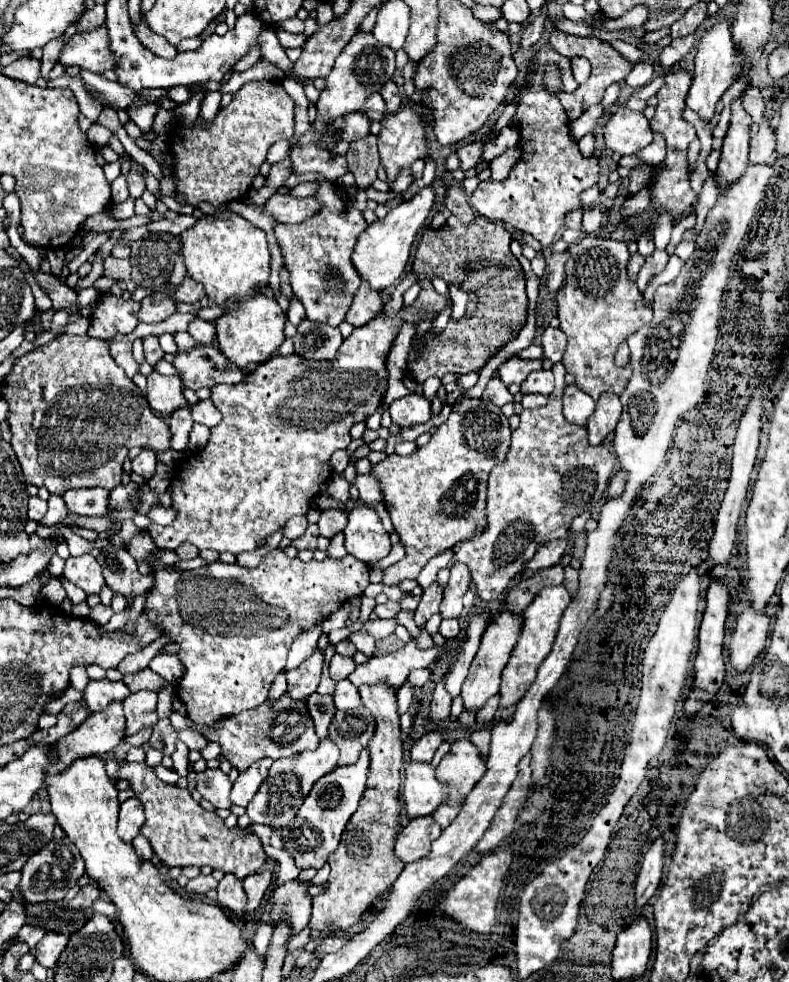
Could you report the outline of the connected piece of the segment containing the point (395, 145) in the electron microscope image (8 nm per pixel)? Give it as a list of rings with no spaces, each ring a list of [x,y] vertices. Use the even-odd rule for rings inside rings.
[[[405,106],[395,114],[387,114],[387,118],[381,122],[381,134],[379,134],[379,154],[381,162],[387,170],[387,186],[389,192],[393,192],[393,182],[401,168],[411,166],[415,160],[427,156],[427,130],[425,130],[425,114],[423,106]]]

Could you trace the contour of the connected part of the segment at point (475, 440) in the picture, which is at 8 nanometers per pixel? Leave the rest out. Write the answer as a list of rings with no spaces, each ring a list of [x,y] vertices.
[[[463,398],[451,408],[449,418],[437,428],[431,440],[425,446],[419,446],[409,456],[389,454],[383,462],[373,466],[373,476],[383,484],[383,502],[395,526],[395,532],[401,538],[401,544],[407,548],[407,554],[397,564],[385,568],[382,583],[401,584],[403,580],[415,580],[423,566],[443,550],[453,548],[461,540],[471,540],[477,528],[487,528],[487,476],[493,466],[505,460],[507,448],[511,444],[511,428],[507,416],[495,404],[487,404],[485,400]]]

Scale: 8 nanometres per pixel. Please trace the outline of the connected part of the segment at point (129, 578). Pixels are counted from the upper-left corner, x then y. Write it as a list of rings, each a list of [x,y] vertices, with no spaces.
[[[69,530],[63,532],[65,538],[69,538],[67,542],[69,542],[71,556],[91,554],[101,564],[105,582],[115,594],[121,594],[125,598],[137,598],[153,586],[153,576],[141,574],[137,570],[135,558],[125,548],[117,548],[103,538],[85,540]]]

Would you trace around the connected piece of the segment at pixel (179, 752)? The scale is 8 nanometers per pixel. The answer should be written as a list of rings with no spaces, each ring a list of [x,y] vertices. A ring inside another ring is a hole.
[[[177,742],[177,750],[173,752],[173,766],[175,766],[175,770],[180,777],[187,776],[187,766],[189,766],[189,760],[187,760],[187,748],[181,744],[181,742]]]

